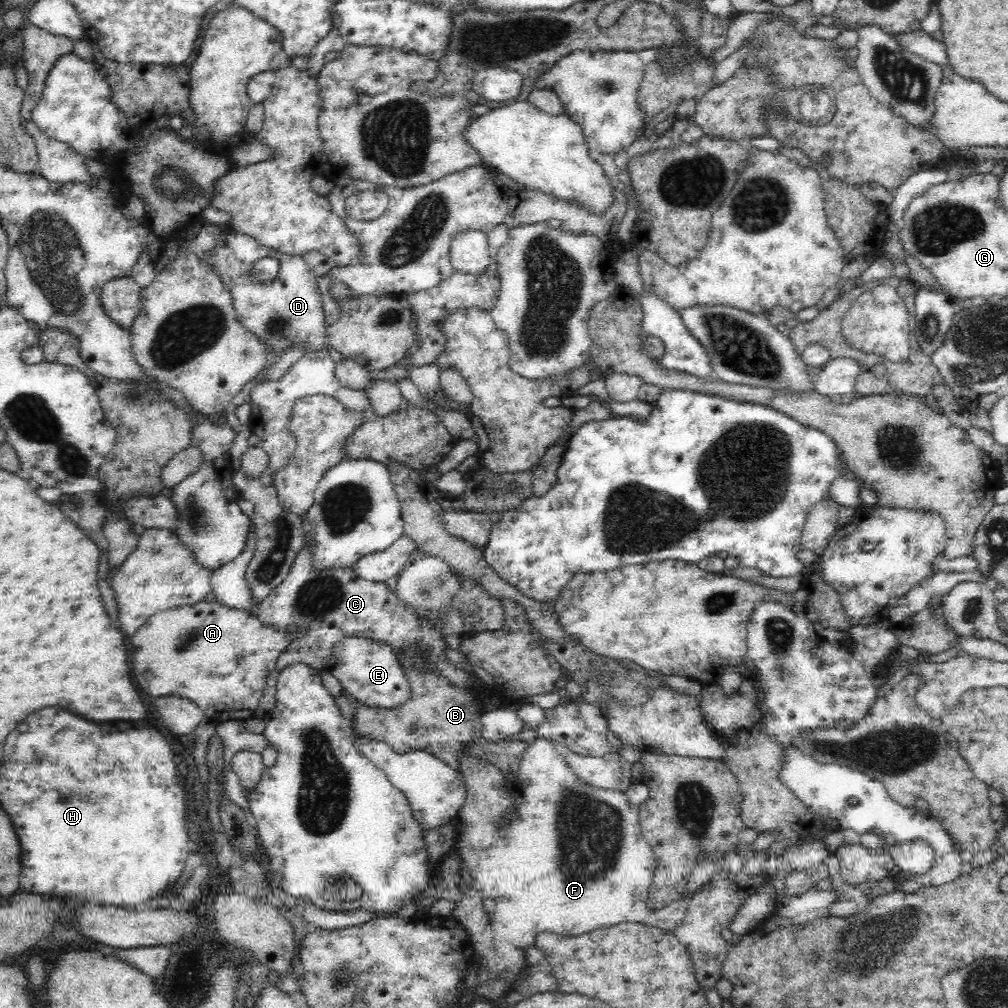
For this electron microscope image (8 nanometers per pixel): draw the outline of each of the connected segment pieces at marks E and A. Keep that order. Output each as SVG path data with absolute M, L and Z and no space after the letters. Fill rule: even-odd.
M347 638L334 648L325 671L338 679L344 694L362 702L366 707L396 709L411 696L411 691L402 671L394 648L380 640Z
M202 601L154 613L132 635L132 670L140 690L150 696L186 697L204 716L214 722L252 719L264 694L265 682L275 670L275 662L290 644L290 632L263 625L256 615L220 603Z

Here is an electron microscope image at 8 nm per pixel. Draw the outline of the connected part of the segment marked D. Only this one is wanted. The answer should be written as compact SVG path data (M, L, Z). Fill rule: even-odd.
M230 230L220 238L218 247L210 256L210 265L214 267L214 272L222 280L223 286L229 288L239 323L246 331L254 333L260 343L268 345L272 356L298 343L306 343L306 349L310 351L327 347L318 278L301 256L288 255L258 245L254 238ZM265 257L279 261L278 277L270 283L252 283L251 277L245 276L245 273L253 263Z

